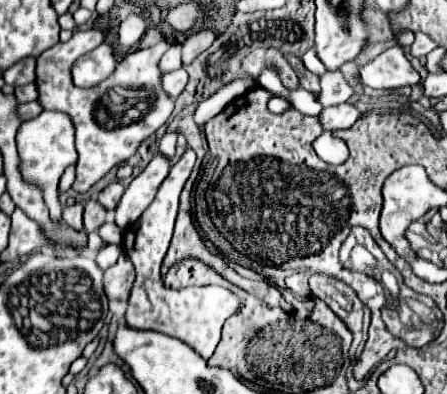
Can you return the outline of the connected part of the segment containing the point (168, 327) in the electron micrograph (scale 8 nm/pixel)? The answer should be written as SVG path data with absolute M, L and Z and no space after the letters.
M186 149L186 153L180 157L180 161L176 165L172 165L168 177L162 181L156 199L140 215L140 219L136 223L132 223L124 233L124 241L122 241L124 251L136 267L136 281L134 281L134 289L132 289L130 301L128 301L126 323L134 329L170 333L172 337L178 337L184 343L188 343L202 359L210 359L220 341L220 331L222 331L224 321L240 305L238 297L232 291L228 291L224 287L214 287L214 285L172 291L172 289L164 287L162 273L160 273L166 249L170 245L174 217L178 213L178 197L180 197L182 185L190 177L194 161L196 161L196 153L192 149Z

